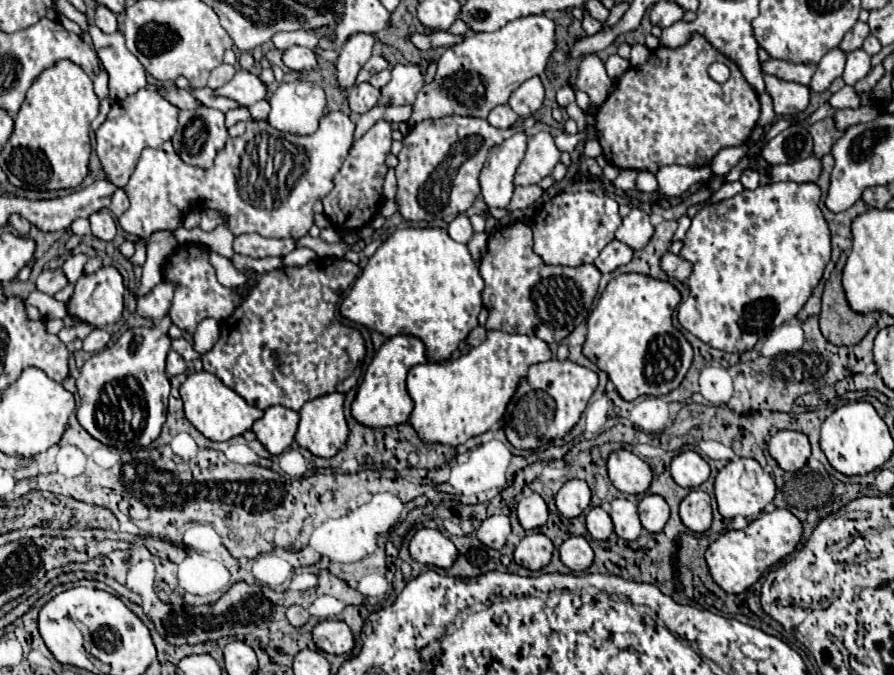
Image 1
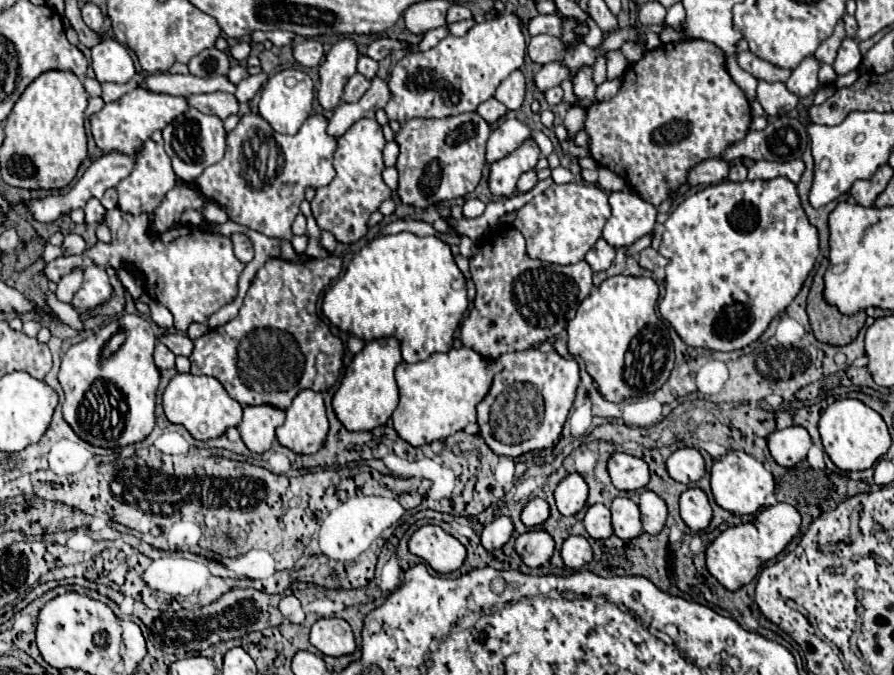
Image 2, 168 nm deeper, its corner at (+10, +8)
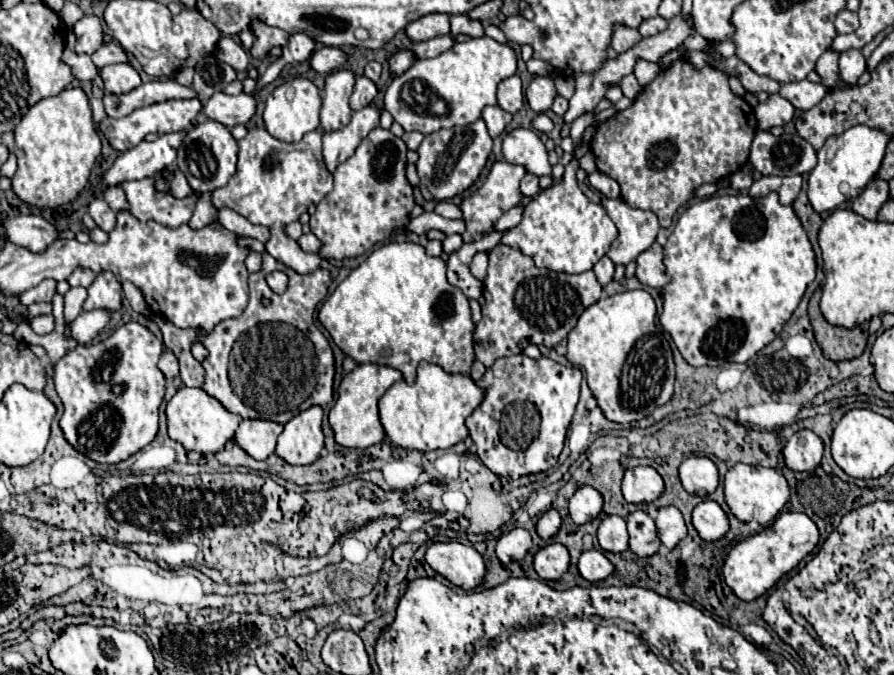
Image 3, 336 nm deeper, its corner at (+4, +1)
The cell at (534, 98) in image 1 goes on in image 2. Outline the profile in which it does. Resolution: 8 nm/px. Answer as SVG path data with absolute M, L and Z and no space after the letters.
M514 70L496 90L494 98L498 98L508 110L518 110L524 102L526 94L526 80L520 70Z

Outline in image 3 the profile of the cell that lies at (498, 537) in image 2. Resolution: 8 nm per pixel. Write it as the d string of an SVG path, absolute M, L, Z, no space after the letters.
M512 529L498 539L496 555L502 563L512 563L524 559L530 547L532 547L530 533L526 529Z

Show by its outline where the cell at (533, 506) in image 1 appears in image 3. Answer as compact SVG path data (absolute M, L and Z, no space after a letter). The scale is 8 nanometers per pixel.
M550 509L546 511L540 519L538 519L538 525L536 525L536 531L542 539L552 539L558 531L560 531L560 525L562 525L562 517L556 509Z

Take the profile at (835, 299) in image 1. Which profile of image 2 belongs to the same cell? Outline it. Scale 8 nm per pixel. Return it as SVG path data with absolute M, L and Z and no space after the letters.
M824 260L820 264L820 268L814 276L812 288L810 288L810 296L808 296L810 328L820 342L834 344L834 346L846 346L858 336L860 328L864 326L866 312L860 310L852 316L846 316L836 306L826 302L826 298L824 298L824 278L822 278L826 266L828 266L828 262Z

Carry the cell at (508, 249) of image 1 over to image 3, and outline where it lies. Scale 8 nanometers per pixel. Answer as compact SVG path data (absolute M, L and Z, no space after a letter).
M498 243L490 253L490 265L488 265L488 275L484 281L484 299L486 303L482 305L482 319L476 325L474 333L474 349L476 349L476 359L482 361L486 367L490 367L496 359L500 357L510 357L522 353L522 349L528 343L534 345L546 345L548 349L556 347L576 325L578 317L594 305L600 299L602 285L596 281L594 271L584 271L580 275L568 275L568 273L548 273L546 269L538 269L534 261L526 255L522 255L518 249L512 249L508 245Z

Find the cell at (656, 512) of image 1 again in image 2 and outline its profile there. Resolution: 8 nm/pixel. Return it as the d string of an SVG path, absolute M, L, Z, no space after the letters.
M644 490L640 494L640 518L642 518L642 528L644 532L648 534L658 534L666 522L666 504L664 500L650 492L650 490Z

